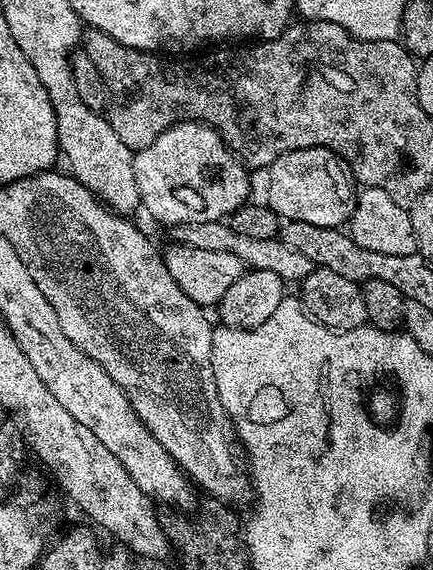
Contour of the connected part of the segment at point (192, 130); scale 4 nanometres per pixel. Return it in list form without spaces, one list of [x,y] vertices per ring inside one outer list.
[[[181,121],[179,125],[173,125],[172,128],[164,130],[162,134],[152,143],[148,143],[148,147],[137,150],[134,153],[134,174],[136,175],[136,187],[140,187],[140,195],[142,196],[141,208],[147,209],[152,216],[158,221],[163,221],[167,227],[176,225],[187,225],[188,223],[208,223],[209,221],[220,221],[229,218],[230,214],[235,213],[241,205],[247,204],[250,193],[250,177],[247,166],[242,164],[238,156],[231,151],[229,145],[222,140],[222,135],[211,125],[203,125],[201,121]]]

